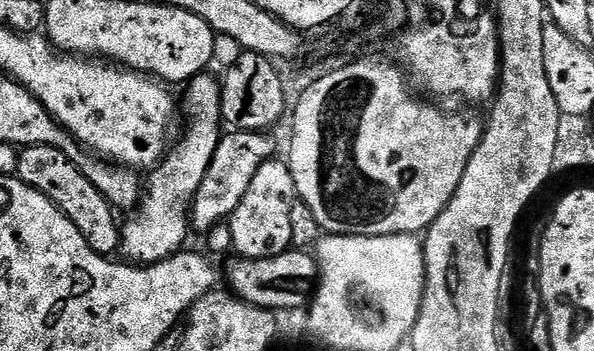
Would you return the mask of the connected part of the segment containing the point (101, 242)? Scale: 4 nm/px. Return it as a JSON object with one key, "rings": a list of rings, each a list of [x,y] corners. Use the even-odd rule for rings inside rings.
{"rings":[[[35,144],[29,148],[20,148],[19,153],[16,171],[18,179],[54,202],[54,206],[58,206],[58,210],[62,210],[62,214],[66,214],[66,218],[78,226],[90,250],[99,256],[115,257],[120,252],[122,224],[119,219],[116,221],[117,209],[96,189],[94,182],[90,182],[90,178],[86,178],[86,174],[82,174],[82,170],[78,170],[78,166],[54,146]]]}

